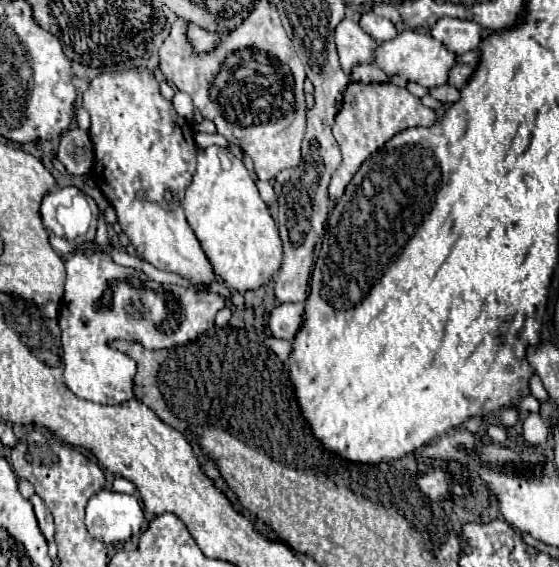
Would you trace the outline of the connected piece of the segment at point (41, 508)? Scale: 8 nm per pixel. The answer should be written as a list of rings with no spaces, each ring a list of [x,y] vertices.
[[[33,494],[33,496],[29,498],[29,502],[31,502],[33,508],[35,508],[35,514],[37,514],[39,528],[41,528],[41,532],[43,532],[43,536],[51,542],[51,540],[53,540],[53,516],[51,516],[47,504],[45,504],[37,494]]]

